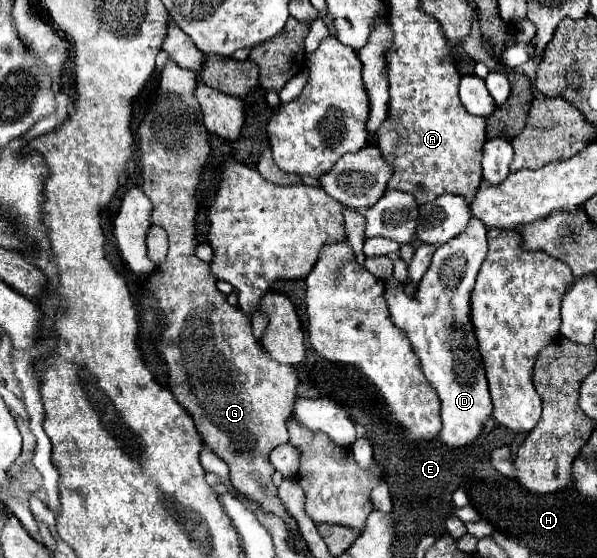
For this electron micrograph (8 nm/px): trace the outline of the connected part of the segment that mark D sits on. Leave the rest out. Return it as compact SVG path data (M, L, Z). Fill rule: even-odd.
M472 219L458 237L436 249L432 265L420 279L416 295L412 297L412 305L408 305L408 295L402 293L404 299L400 299L398 289L386 289L392 321L396 327L406 331L422 363L426 379L442 401L440 441L448 447L464 447L466 443L474 441L476 431L492 415L486 373L472 331L468 305L470 291L474 287L478 269L486 259L486 253L486 227L482 227L480 219ZM470 239L474 239L474 243Z

